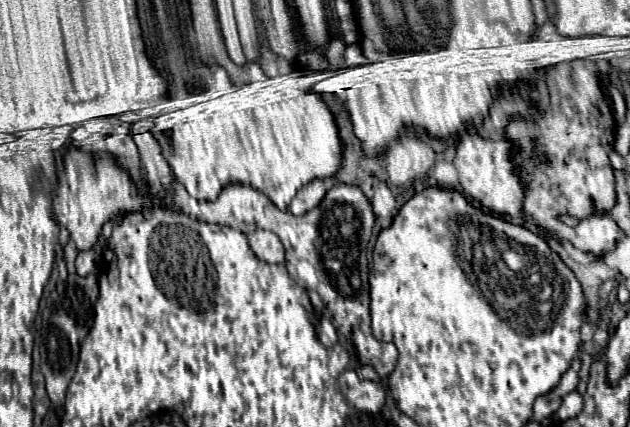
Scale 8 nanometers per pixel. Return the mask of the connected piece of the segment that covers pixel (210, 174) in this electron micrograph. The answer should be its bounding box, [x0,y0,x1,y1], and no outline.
[152,76,342,210]

